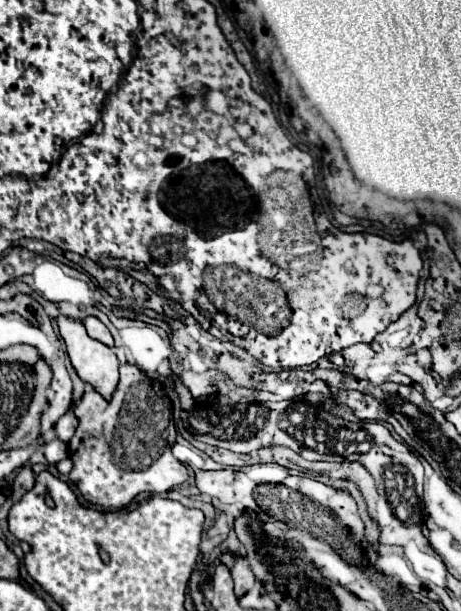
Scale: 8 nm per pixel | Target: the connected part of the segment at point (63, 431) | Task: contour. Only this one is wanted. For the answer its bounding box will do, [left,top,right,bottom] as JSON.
[55,411,79,443]

